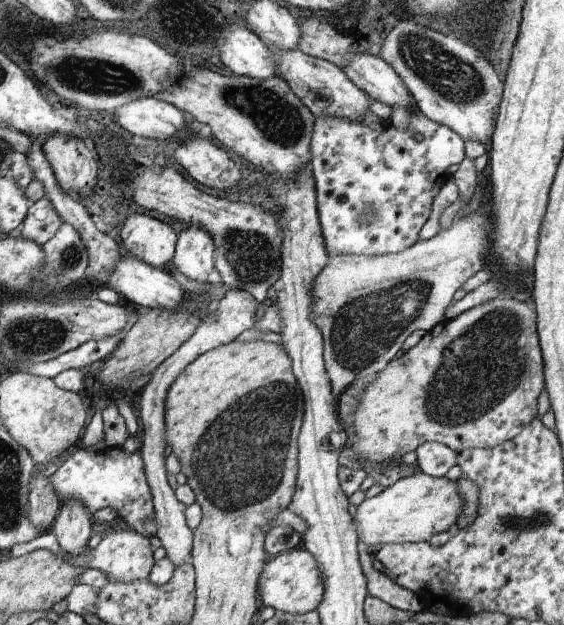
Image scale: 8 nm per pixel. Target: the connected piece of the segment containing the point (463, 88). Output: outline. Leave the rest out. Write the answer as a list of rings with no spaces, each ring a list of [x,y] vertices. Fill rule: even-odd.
[[[412,18],[397,25],[382,44],[382,58],[407,84],[416,110],[429,120],[450,128],[465,142],[472,140],[481,144],[490,143],[495,132],[495,119],[504,89],[504,84],[490,61],[483,56],[482,52],[464,44],[458,38],[414,24]]]

